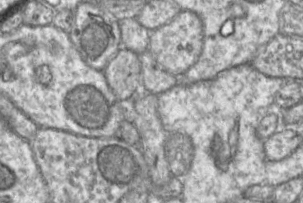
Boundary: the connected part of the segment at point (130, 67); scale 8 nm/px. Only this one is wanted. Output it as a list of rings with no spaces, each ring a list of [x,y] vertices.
[[[121,47],[103,70],[106,81],[120,102],[133,100],[141,90],[139,55]]]

